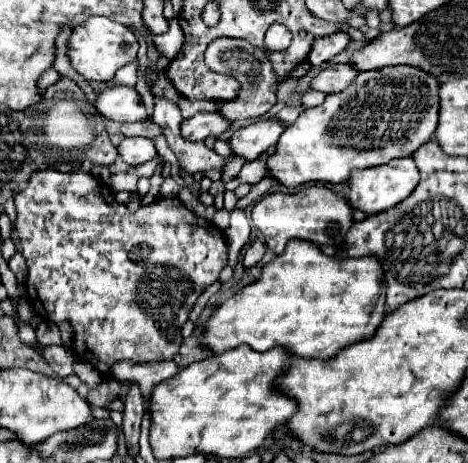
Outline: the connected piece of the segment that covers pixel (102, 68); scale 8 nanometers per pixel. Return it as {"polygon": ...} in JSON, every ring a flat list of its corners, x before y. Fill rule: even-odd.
{"polygon":[[96,16,86,20,86,24,80,24,72,30,72,36,68,38,68,58,72,68,82,74,86,80,96,82,110,82,114,78,114,72,136,58,138,42,136,36,124,26,110,18]]}

